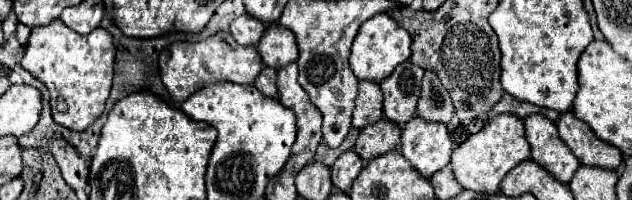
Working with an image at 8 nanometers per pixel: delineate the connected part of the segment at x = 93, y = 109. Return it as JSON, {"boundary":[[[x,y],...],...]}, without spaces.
{"boundary":[[[57,19],[45,27],[31,29],[31,37],[25,47],[21,65],[25,71],[29,71],[33,77],[37,77],[49,89],[53,121],[57,125],[63,125],[73,131],[85,131],[105,111],[105,101],[109,97],[111,81],[113,81],[113,59],[115,59],[115,45],[113,45],[113,37],[109,31],[97,27],[89,35],[79,35],[73,29],[69,29],[67,25],[63,25],[61,19]]]}

